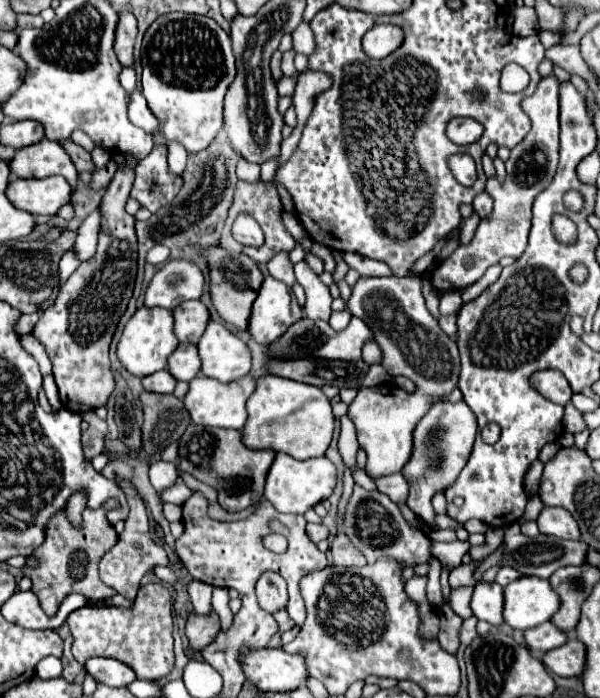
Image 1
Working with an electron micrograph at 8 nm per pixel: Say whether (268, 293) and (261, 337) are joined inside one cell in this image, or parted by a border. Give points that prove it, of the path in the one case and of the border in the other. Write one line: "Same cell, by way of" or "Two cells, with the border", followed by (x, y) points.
Same cell, by way of (267, 315)

